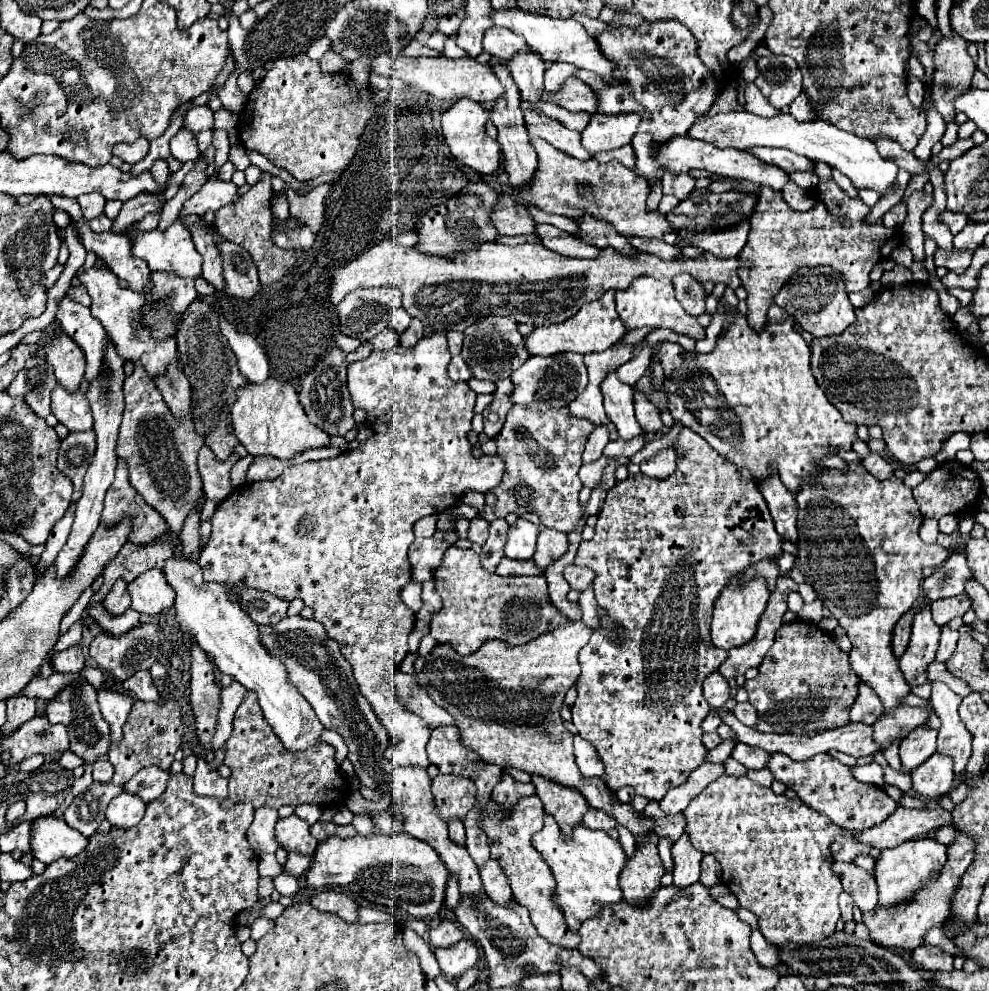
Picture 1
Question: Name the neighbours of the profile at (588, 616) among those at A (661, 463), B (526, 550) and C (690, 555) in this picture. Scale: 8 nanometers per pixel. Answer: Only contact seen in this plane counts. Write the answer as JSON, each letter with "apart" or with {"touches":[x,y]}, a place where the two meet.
{"A":"apart","B":"apart","C":{"touches":[595,597]}}

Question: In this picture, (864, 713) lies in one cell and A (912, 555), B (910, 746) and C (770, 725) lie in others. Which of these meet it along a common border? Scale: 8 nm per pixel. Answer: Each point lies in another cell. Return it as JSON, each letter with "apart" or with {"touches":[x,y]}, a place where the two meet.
{"A":{"touches":[875,693]},"B":"apart","C":{"touches":[853,702]}}

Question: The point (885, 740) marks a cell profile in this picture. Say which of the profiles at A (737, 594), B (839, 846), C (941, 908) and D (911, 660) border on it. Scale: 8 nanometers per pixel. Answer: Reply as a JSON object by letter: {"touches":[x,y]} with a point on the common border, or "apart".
{"A":"apart","B":"apart","C":"apart","D":"apart"}

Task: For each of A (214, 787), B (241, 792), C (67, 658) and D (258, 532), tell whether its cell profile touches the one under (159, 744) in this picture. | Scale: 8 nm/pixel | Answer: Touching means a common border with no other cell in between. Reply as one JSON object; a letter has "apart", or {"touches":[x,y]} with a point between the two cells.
{"A":"apart","B":"apart","C":"apart","D":"apart"}

